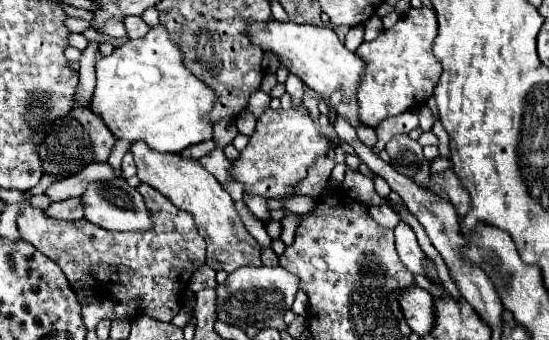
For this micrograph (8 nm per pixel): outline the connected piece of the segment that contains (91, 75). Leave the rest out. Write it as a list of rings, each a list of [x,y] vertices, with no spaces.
[[[89,42],[89,46],[83,50],[81,54],[81,68],[79,68],[79,86],[77,86],[77,92],[75,96],[81,98],[81,104],[85,106],[89,96],[93,96],[93,90],[95,90],[95,60],[93,58],[93,50],[97,50],[97,42]]]

